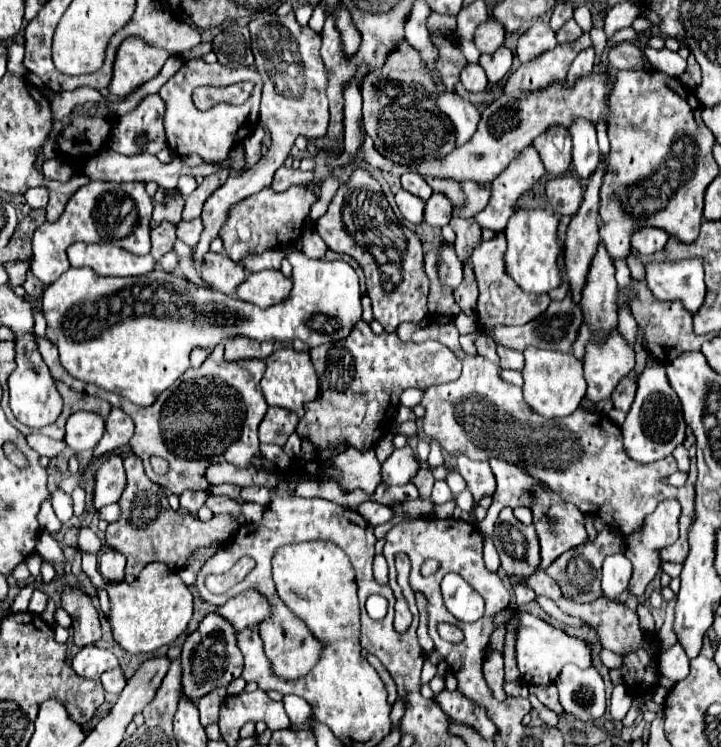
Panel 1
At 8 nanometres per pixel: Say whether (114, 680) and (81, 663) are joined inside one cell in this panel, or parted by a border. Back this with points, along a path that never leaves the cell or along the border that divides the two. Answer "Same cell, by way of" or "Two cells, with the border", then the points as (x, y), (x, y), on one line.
Two cells, with the border (100, 680), (100, 677), (102, 676), (102, 673), (104, 673), (104, 671), (109, 671), (110, 669), (117, 669), (119, 666)

